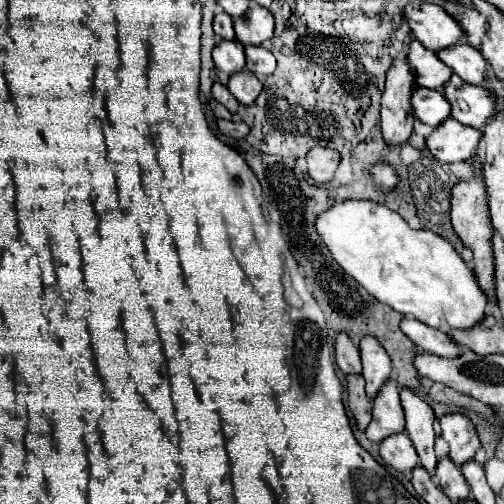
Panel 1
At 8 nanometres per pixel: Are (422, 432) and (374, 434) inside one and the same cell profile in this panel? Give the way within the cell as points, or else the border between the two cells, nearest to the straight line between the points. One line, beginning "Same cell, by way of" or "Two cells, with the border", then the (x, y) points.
Two cells, with the border (400, 388), (399, 397), (405, 414), (405, 433)

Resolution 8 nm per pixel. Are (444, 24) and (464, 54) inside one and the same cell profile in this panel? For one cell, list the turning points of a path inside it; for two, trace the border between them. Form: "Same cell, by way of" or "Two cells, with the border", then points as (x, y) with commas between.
Two cells, with the border (437, 53), (441, 52), (442, 50), (448, 49), (449, 47), (459, 45), (461, 41), (466, 40)

